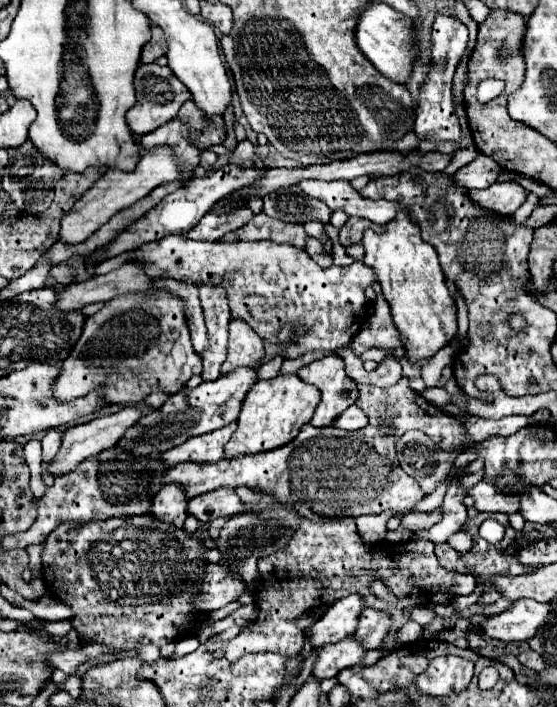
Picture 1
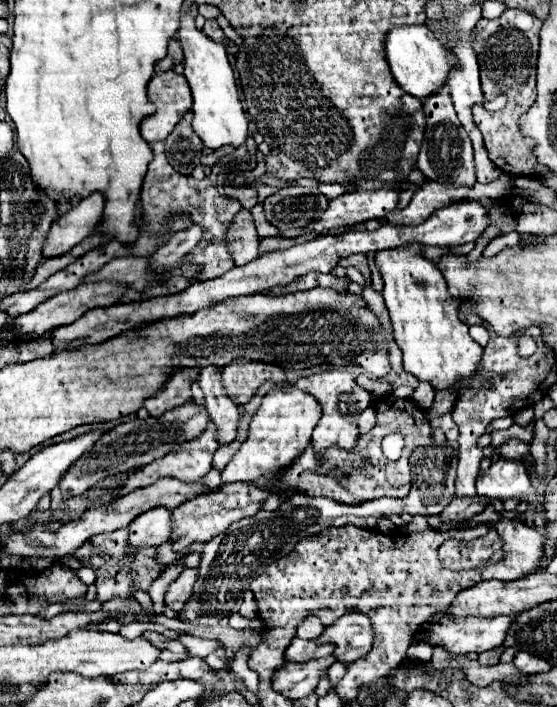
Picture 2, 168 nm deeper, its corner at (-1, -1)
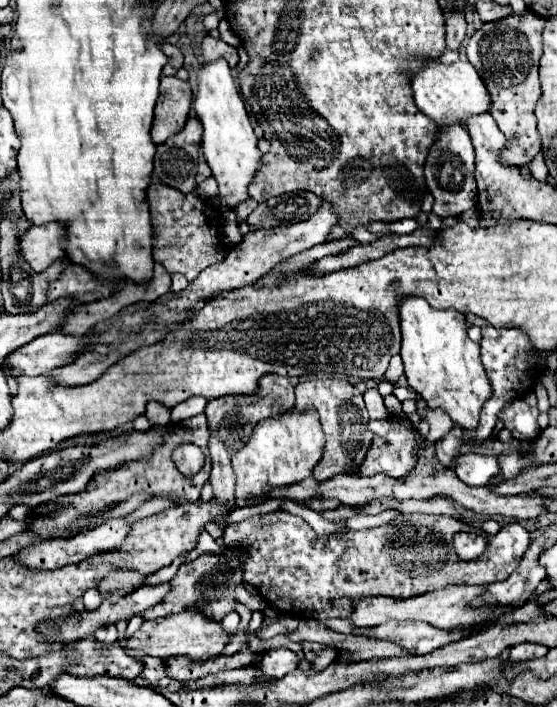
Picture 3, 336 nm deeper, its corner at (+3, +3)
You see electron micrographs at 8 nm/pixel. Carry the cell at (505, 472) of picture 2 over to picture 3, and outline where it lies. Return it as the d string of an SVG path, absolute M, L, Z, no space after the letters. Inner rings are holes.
M461 454L455 460L455 474L467 486L487 486L491 478L499 476L499 462L495 456Z

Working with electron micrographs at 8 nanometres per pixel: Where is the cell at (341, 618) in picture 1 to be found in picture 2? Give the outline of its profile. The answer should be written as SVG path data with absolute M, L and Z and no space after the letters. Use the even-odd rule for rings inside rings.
M293 638L289 648L285 650L285 660L287 662L297 662L303 664L307 660L317 660L317 658L325 658L333 652L331 644L317 644L317 640L301 640L301 638Z

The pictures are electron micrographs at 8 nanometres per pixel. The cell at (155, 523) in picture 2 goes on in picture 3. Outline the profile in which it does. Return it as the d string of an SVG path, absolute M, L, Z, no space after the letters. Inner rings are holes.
M117 518L117 520L109 520L107 524L103 526L97 526L93 530L87 530L87 532L81 532L79 536L71 536L69 540L47 540L43 544L37 544L37 546L31 546L31 548L25 548L21 552L15 554L15 558L21 560L21 564L29 566L29 568L35 568L35 570L53 570L53 568L61 568L65 564L77 564L77 562L83 562L95 554L103 554L103 552L113 552L119 550L123 546L123 540L129 536L133 528L133 522L127 522L125 518Z

